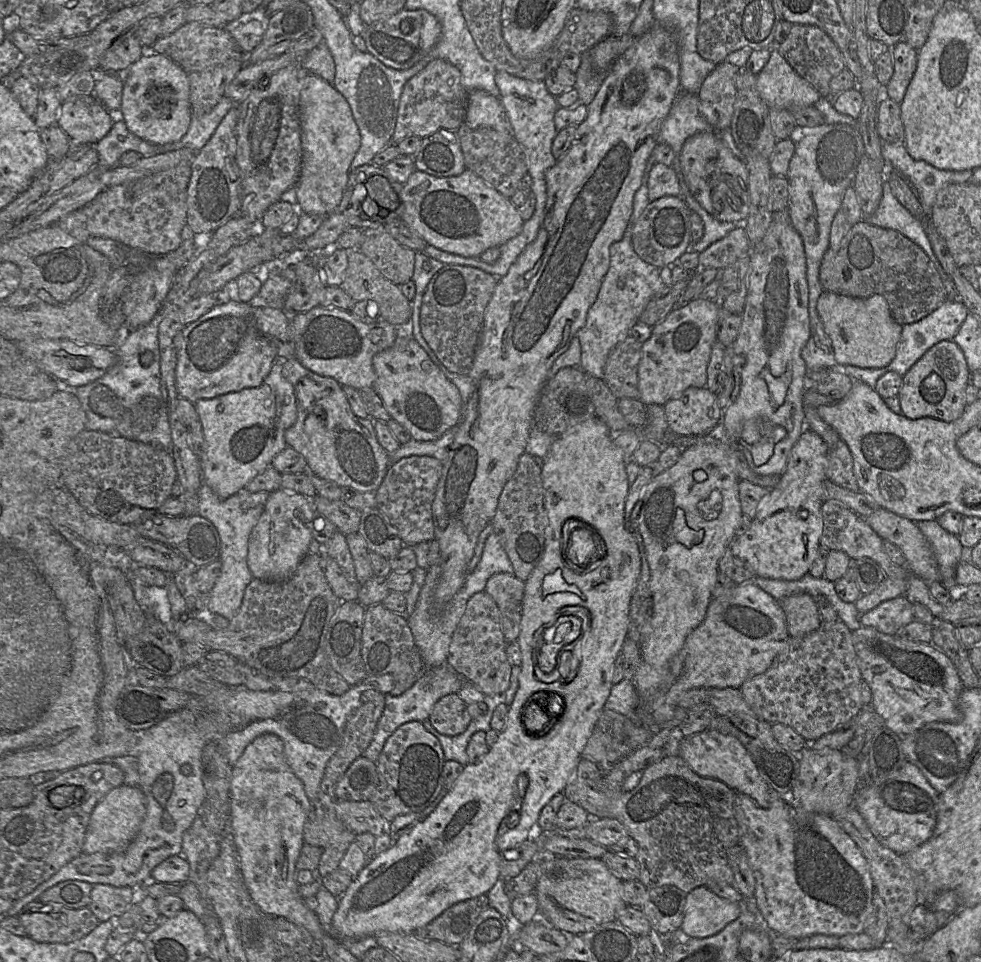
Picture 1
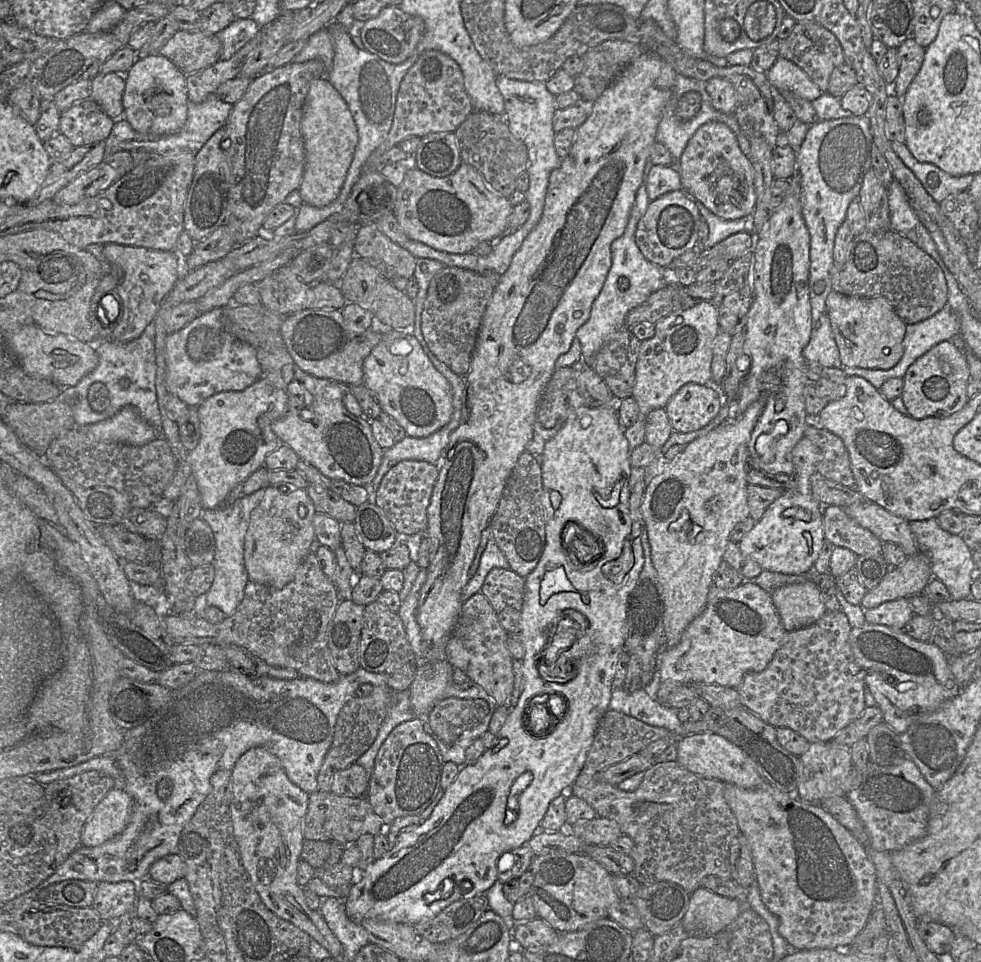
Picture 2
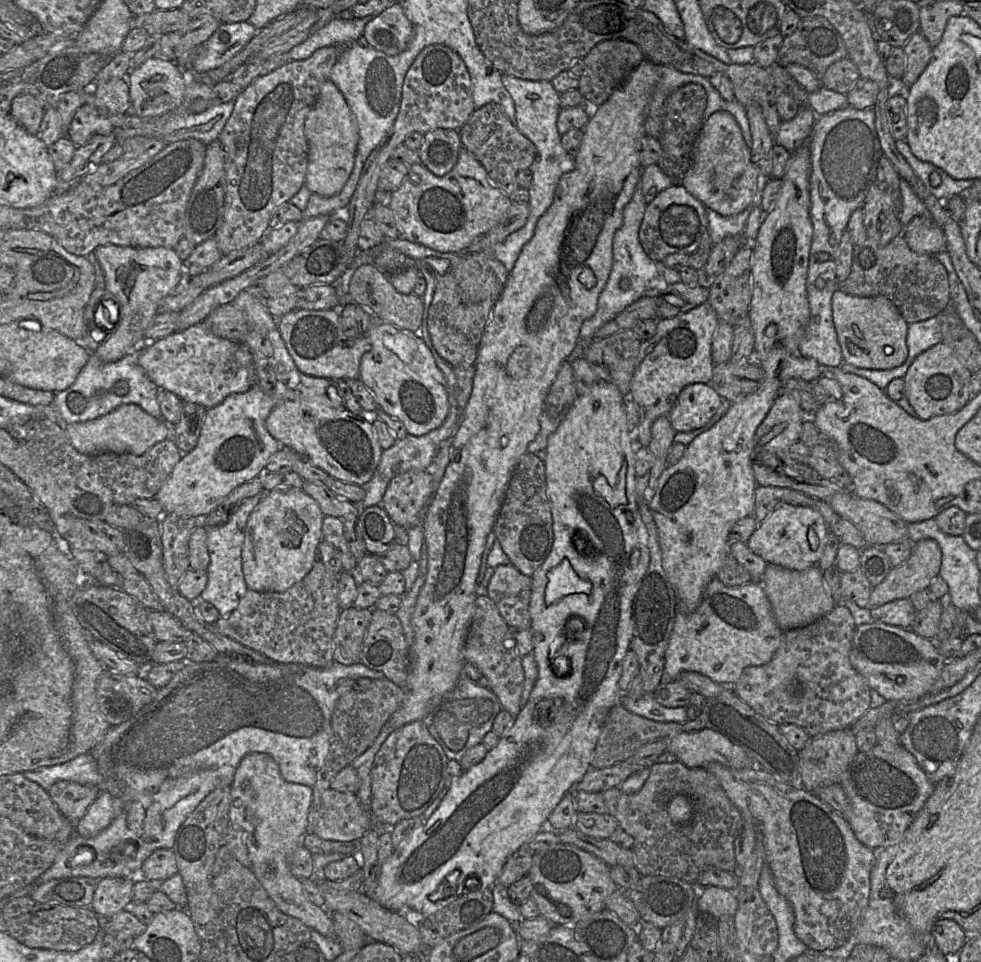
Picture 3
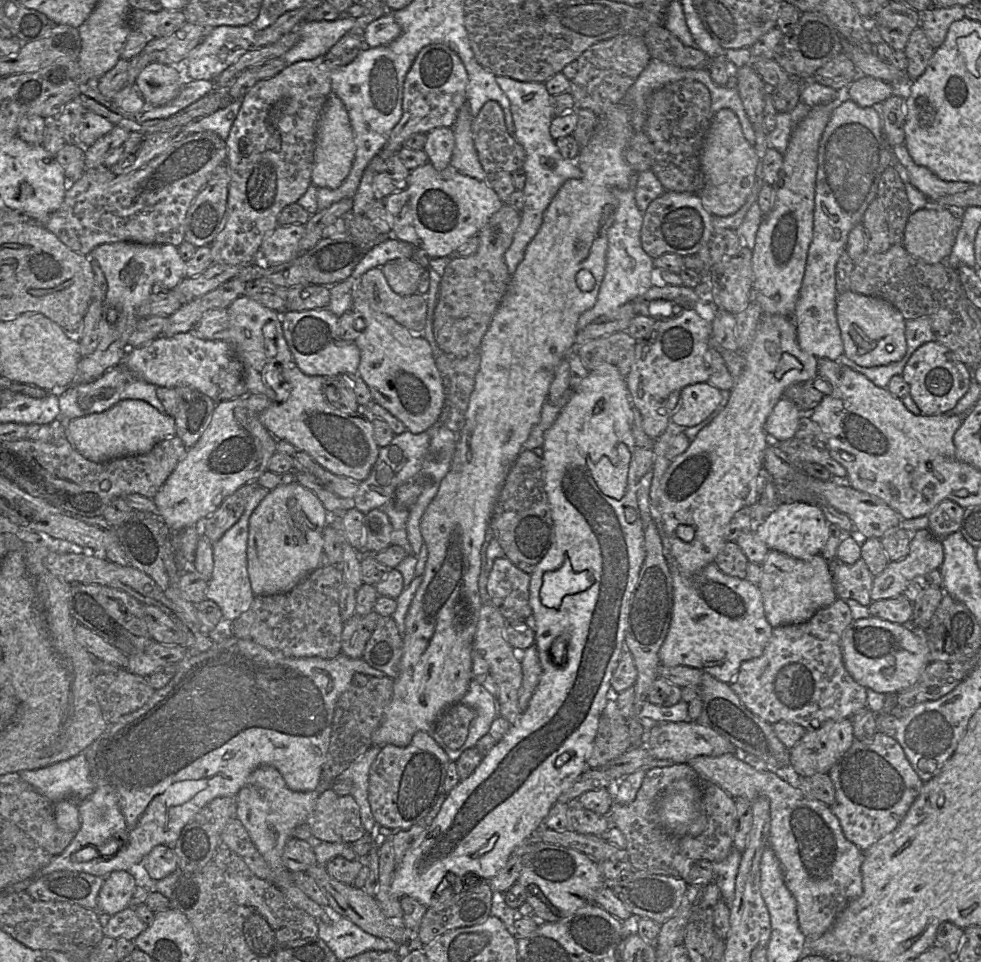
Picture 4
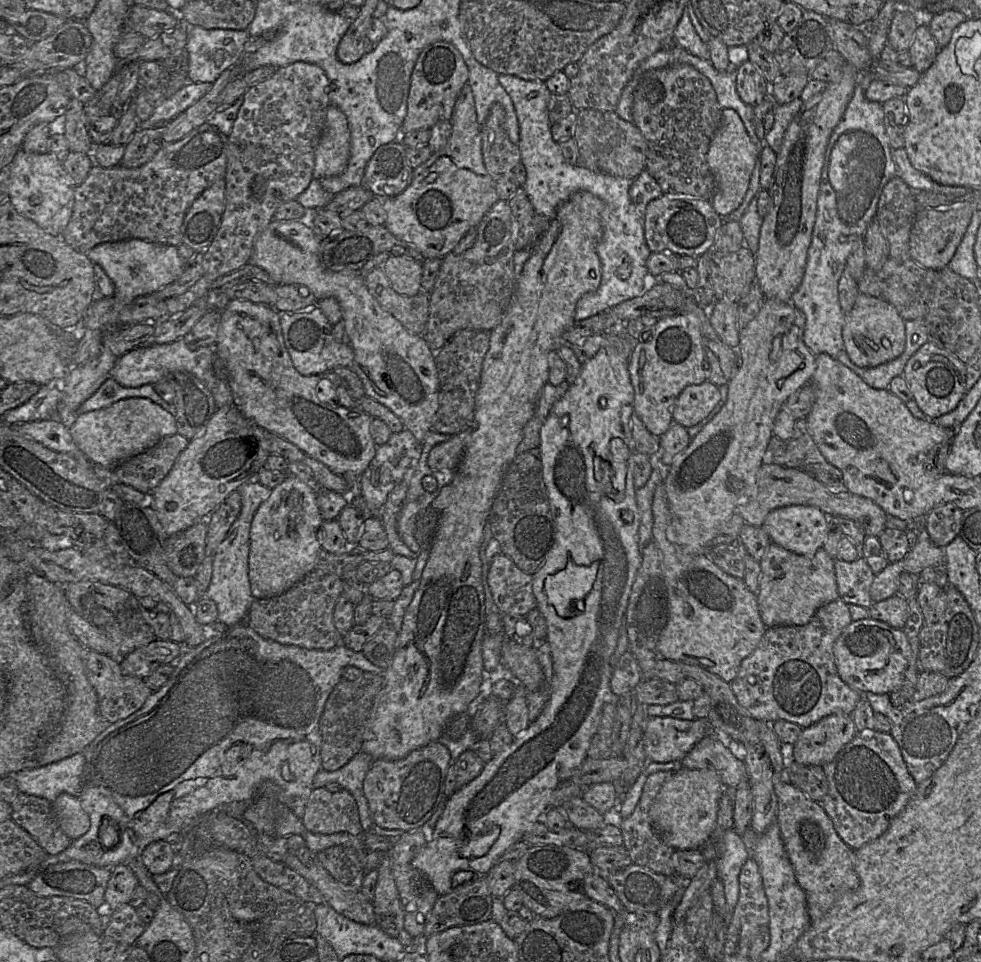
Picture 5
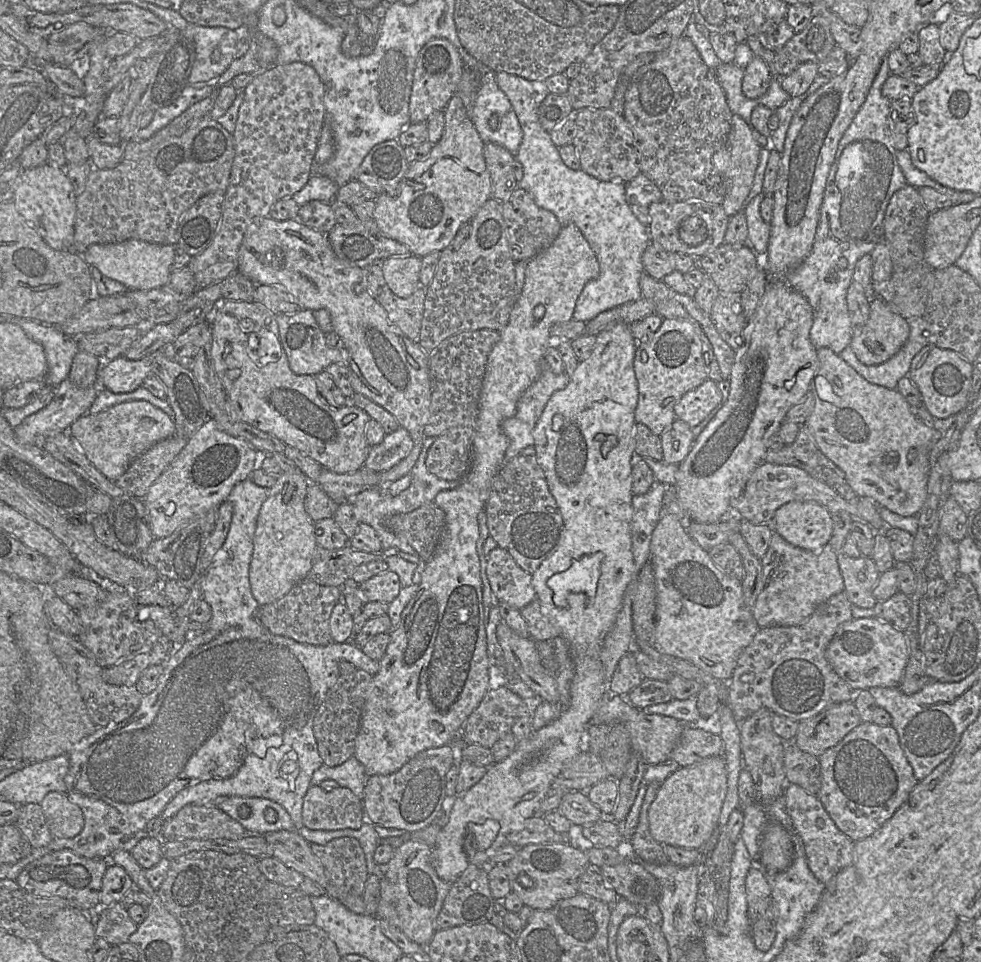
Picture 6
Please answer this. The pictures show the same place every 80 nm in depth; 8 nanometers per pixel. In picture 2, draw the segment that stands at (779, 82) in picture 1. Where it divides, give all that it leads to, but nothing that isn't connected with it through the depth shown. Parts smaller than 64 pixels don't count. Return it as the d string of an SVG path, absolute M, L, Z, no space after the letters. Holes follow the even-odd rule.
M780 56L766 75L776 93L789 91L810 102L823 93L802 69Z

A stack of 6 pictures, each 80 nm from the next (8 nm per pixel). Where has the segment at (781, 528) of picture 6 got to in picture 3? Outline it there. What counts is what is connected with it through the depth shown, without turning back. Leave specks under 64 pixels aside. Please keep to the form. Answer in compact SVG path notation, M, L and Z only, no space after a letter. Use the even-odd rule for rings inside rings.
M781 504L758 523L746 544L768 564L801 571L818 564L827 543L828 530L829 526L816 509Z

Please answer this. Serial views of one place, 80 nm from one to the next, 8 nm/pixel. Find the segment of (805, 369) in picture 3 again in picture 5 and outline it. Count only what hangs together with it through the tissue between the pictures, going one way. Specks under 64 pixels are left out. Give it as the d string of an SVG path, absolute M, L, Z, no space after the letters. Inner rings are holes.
M765 298L757 316L745 327L740 329L739 345L737 352L737 368L733 377L728 382L728 395L725 404L719 412L703 426L700 432L691 439L688 447L679 453L669 466L668 475L664 481L664 488L668 505L672 514L672 527L676 534L676 543L680 545L687 554L707 554L712 547L712 540L731 516L736 512L738 505L747 504L754 500L758 492L758 473L762 464L768 460L768 443L773 434L773 426L779 411L784 408L787 400L799 389L808 384L816 370L816 356L809 350L803 341L806 318L803 312L795 308L791 302L782 302L774 298Z

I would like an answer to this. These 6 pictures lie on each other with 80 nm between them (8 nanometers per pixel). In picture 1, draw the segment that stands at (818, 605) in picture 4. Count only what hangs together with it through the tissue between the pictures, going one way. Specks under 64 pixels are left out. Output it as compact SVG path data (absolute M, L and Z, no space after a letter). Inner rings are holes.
M791 595L779 602L785 613L788 633L792 638L803 637L821 626L818 605L811 595Z

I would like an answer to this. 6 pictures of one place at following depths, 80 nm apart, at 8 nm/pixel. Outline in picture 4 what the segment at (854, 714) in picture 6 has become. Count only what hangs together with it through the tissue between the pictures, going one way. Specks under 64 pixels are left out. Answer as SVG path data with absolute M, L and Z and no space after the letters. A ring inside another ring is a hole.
M852 718L829 720L819 728L807 731L800 742L790 751L790 763L801 777L828 773L854 741Z

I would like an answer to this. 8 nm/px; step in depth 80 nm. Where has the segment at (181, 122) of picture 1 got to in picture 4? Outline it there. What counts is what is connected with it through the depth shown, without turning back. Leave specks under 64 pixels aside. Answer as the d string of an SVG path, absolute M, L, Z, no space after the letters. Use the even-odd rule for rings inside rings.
M159 62L148 63L137 76L134 86L148 106L162 106L173 100L183 83L180 66Z

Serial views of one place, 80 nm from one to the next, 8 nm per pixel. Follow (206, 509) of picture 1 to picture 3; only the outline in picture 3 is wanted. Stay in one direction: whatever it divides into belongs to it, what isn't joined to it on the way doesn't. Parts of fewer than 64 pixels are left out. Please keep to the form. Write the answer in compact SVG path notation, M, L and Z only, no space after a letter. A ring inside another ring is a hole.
M262 490L258 494L245 499L224 525L205 528L210 563L207 568L207 585L201 593L200 601L211 603L218 610L221 618L228 619L230 617L248 590L242 571L242 546L245 527L249 515L265 497L266 492L268 491Z

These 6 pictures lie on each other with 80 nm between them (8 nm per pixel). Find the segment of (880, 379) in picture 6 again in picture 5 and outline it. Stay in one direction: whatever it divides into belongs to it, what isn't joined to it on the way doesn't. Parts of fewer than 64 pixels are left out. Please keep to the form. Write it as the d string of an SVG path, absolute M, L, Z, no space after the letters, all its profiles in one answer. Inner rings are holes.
M872 70L859 71L854 95L830 136L805 272L801 284L792 295L791 303L805 315L803 341L815 356L825 353L837 358L869 386L888 389L894 377L903 376L904 368L912 355L929 342L925 319L905 321L906 345L900 356L876 367L859 367L850 360L845 351L842 336L845 313L840 305L838 291L838 283L848 256L856 243L864 240L869 224L876 217L878 202L885 185L898 175L886 132L883 105L867 100L864 94L873 80Z

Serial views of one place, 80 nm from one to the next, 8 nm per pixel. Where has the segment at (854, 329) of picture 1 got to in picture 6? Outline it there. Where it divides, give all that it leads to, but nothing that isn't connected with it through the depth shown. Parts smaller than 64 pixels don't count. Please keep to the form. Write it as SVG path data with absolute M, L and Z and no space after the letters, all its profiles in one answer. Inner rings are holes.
M870 296L870 313L859 334L852 336L850 347L858 360L865 365L881 364L894 356L909 336L908 320L895 312L881 297Z

